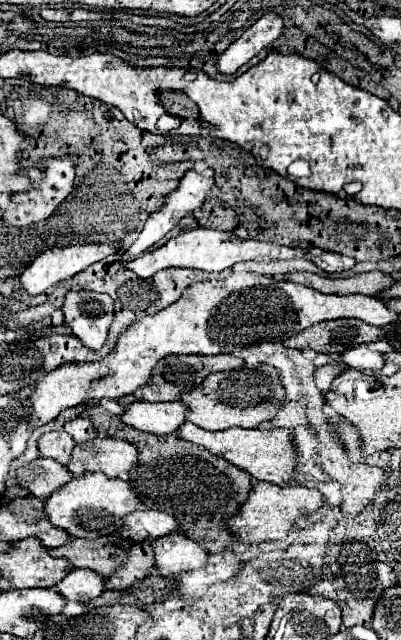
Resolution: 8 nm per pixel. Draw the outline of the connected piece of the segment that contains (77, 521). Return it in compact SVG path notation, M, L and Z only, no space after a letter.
M102 472L74 478L46 500L46 516L54 526L68 530L72 538L88 540L116 532L122 526L122 518L138 508L142 508L142 500L138 498L136 490L132 490L132 484L120 478L112 480Z

